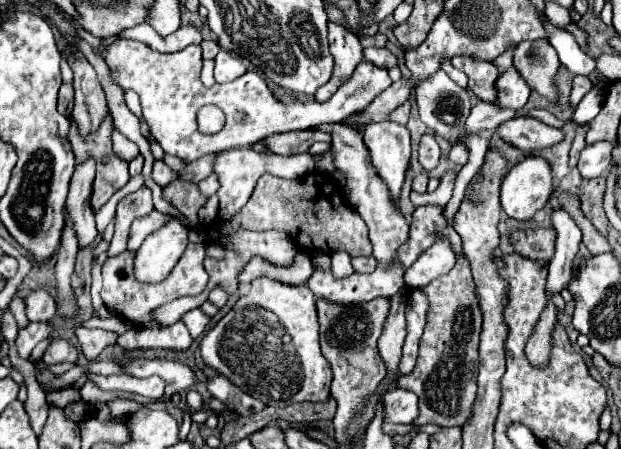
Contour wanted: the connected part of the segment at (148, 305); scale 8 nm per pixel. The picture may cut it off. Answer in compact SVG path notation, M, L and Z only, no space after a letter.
M188 244L186 252L178 260L176 268L160 284L140 284L136 280L136 276L132 274L132 268L134 268L134 252L126 250L120 256L108 258L102 264L102 278L104 278L102 300L104 300L106 306L114 308L116 314L120 314L128 322L134 322L134 324L144 326L144 328L164 328L162 324L156 324L156 320L152 320L152 312L158 306L162 306L162 304L168 304L168 302L172 302L176 298L182 298L182 296L200 294L206 288L208 274L206 274L206 270L202 266L204 256L206 256L204 254L204 244Z

